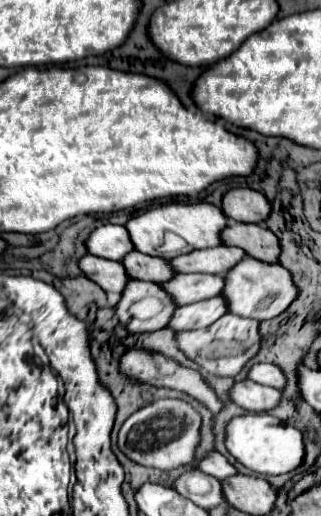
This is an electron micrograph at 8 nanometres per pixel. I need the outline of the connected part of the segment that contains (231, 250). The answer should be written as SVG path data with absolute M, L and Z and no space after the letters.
M217 245L211 249L191 251L185 255L179 255L169 261L173 273L209 273L209 275L223 275L233 267L237 261L241 261L245 253L239 247L227 247Z

